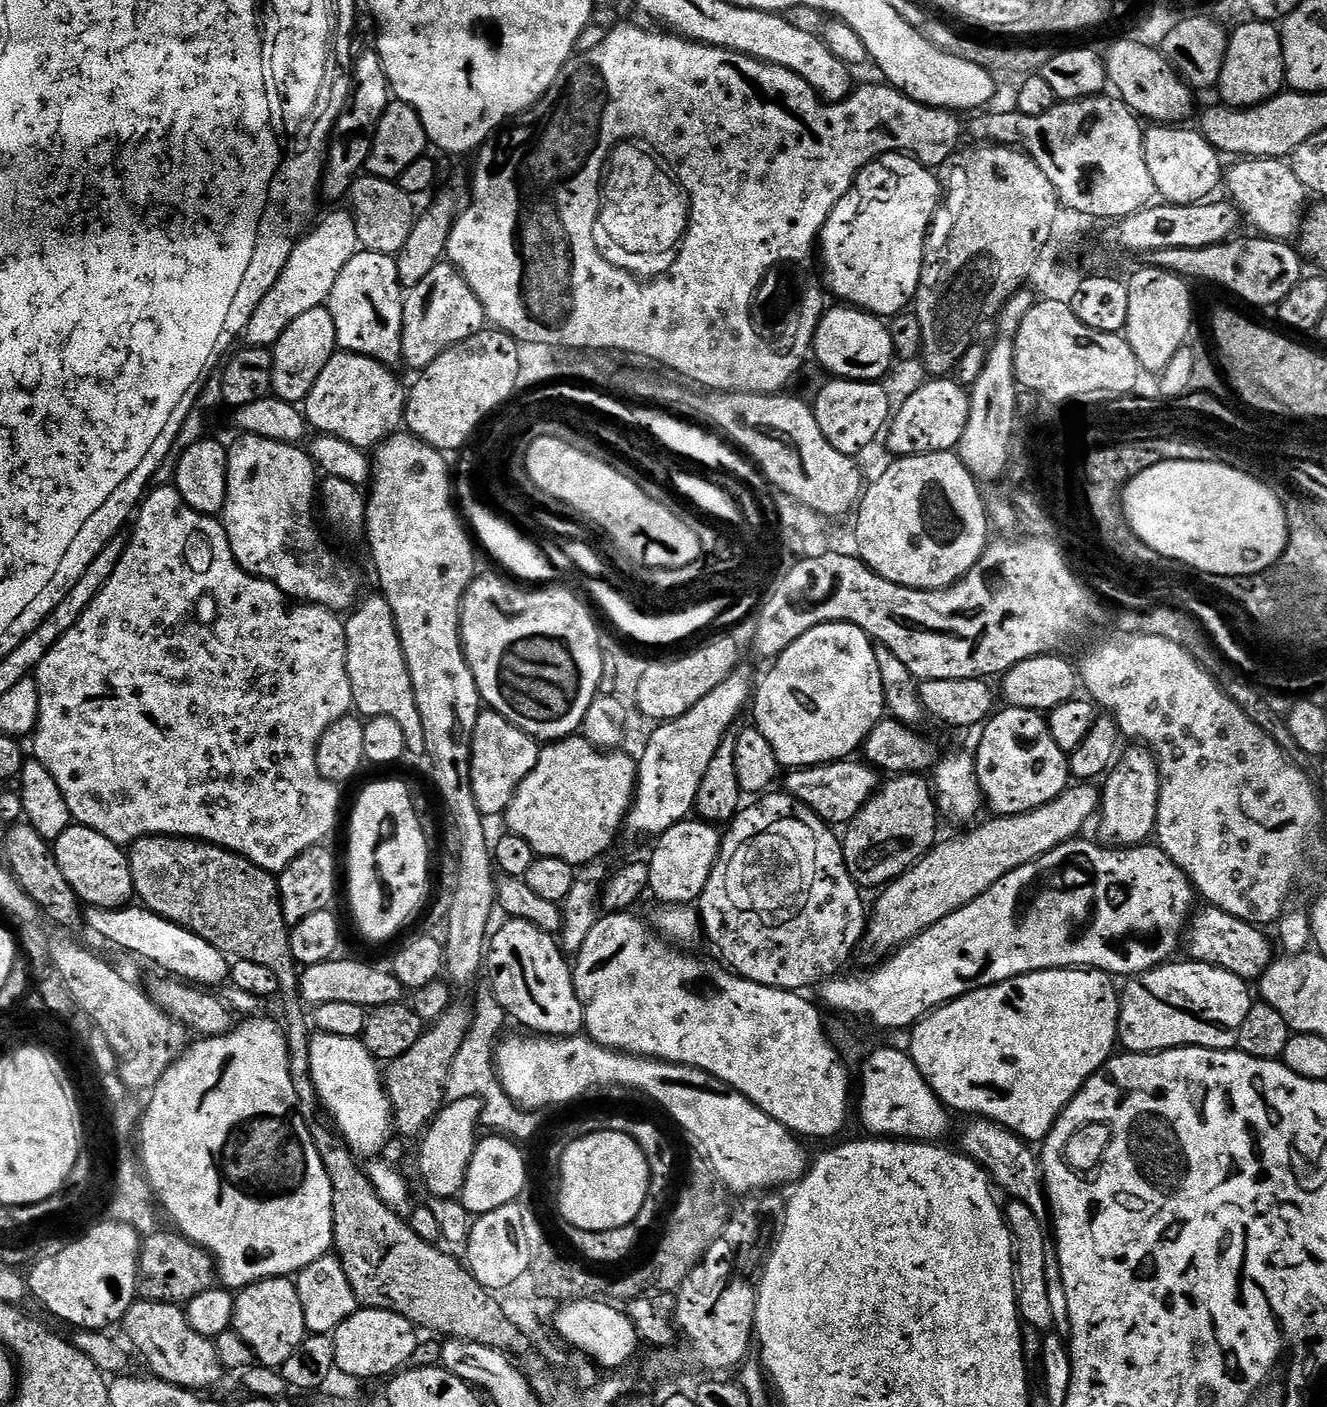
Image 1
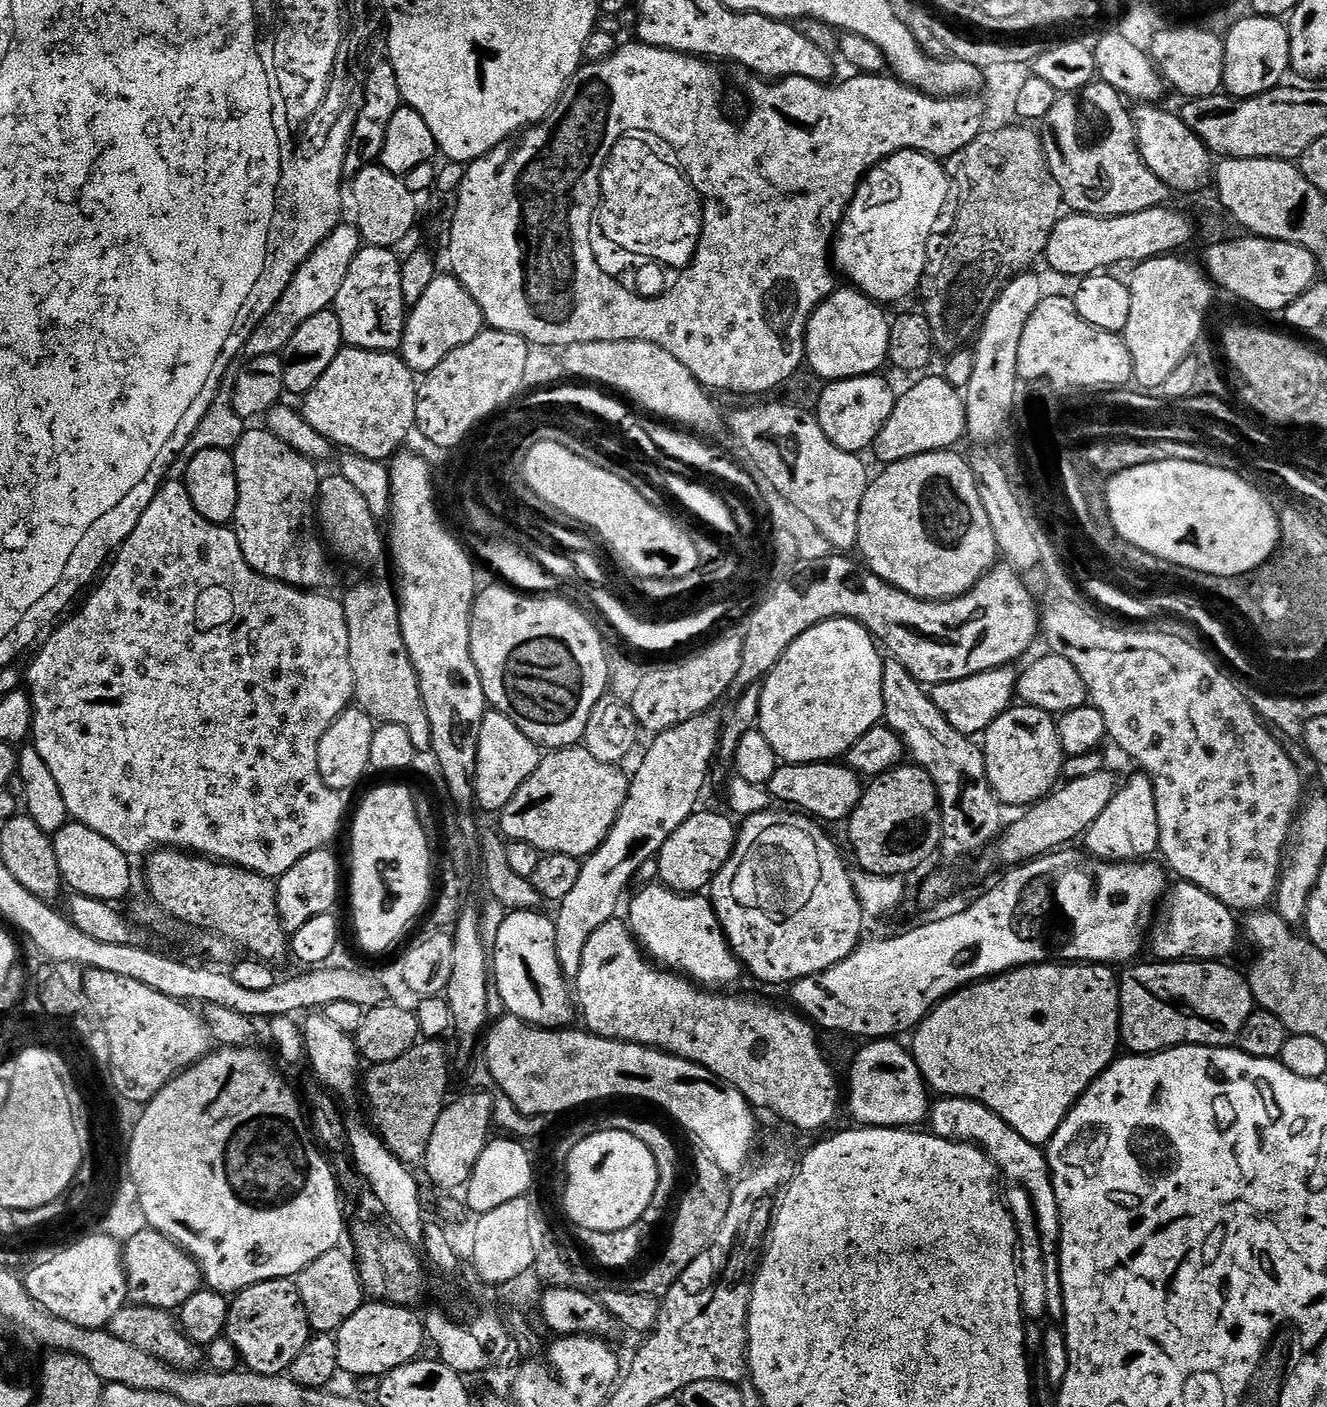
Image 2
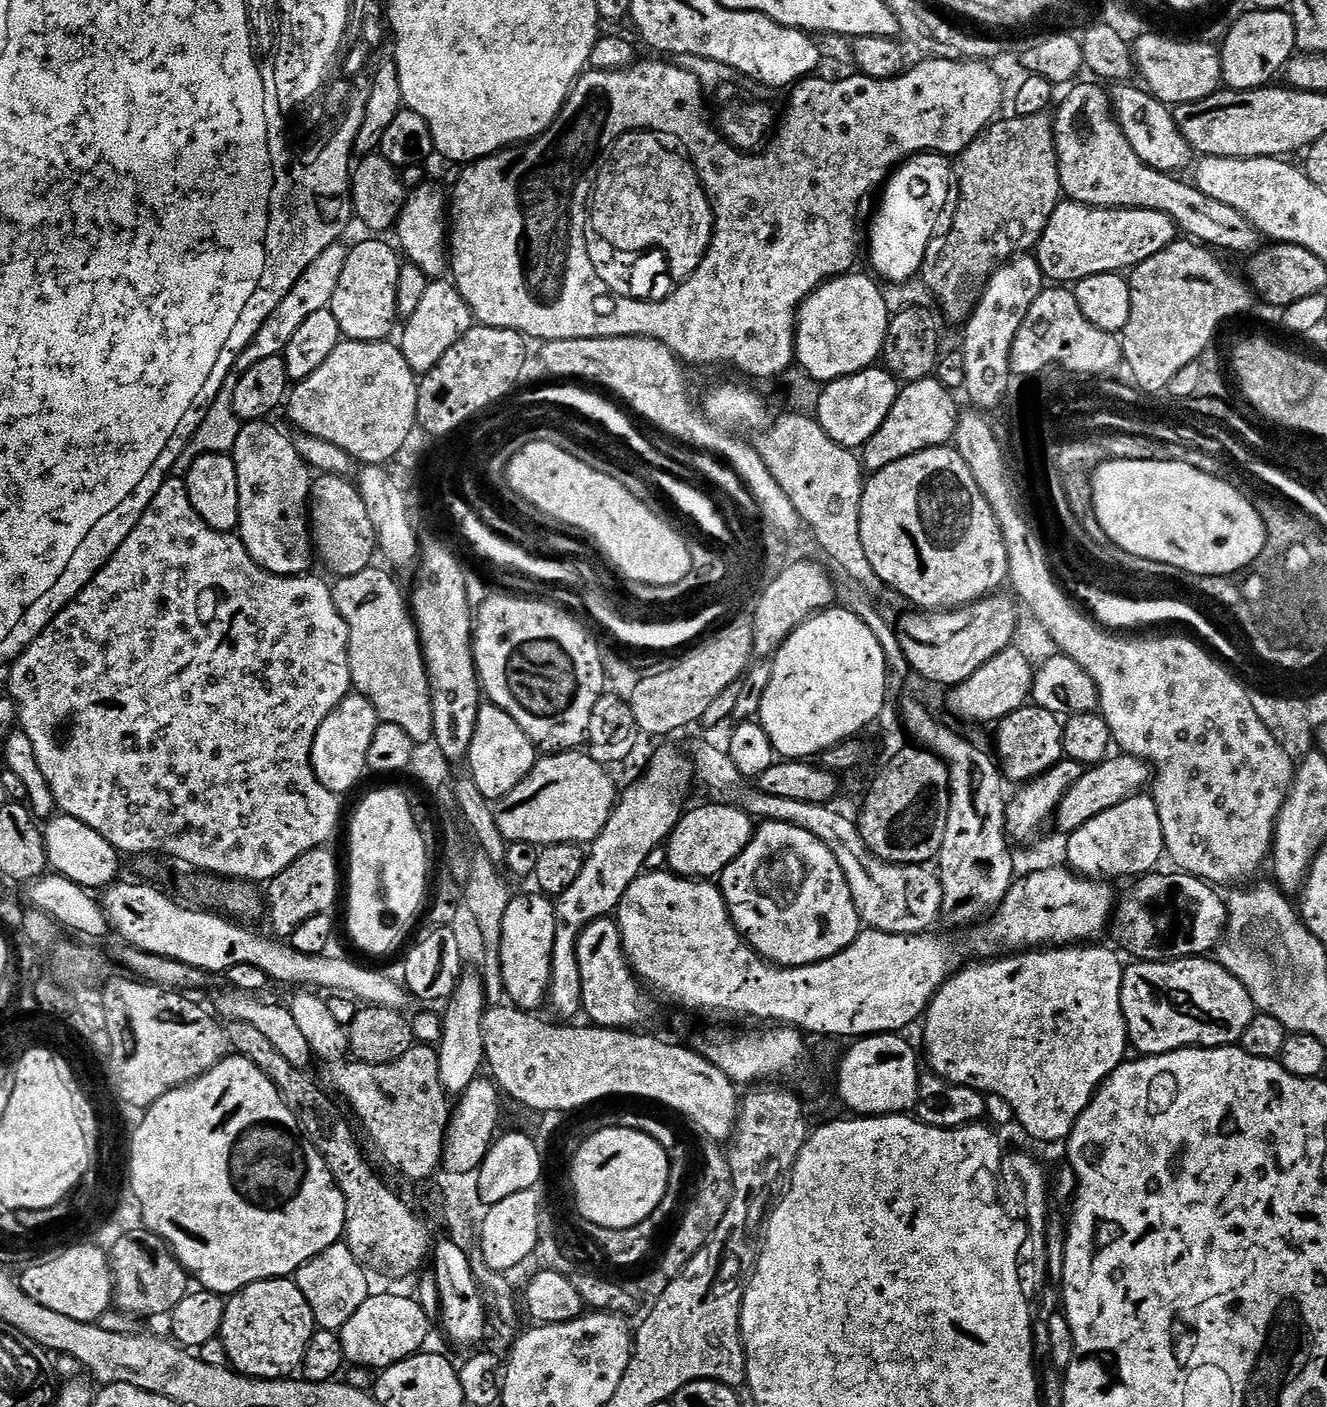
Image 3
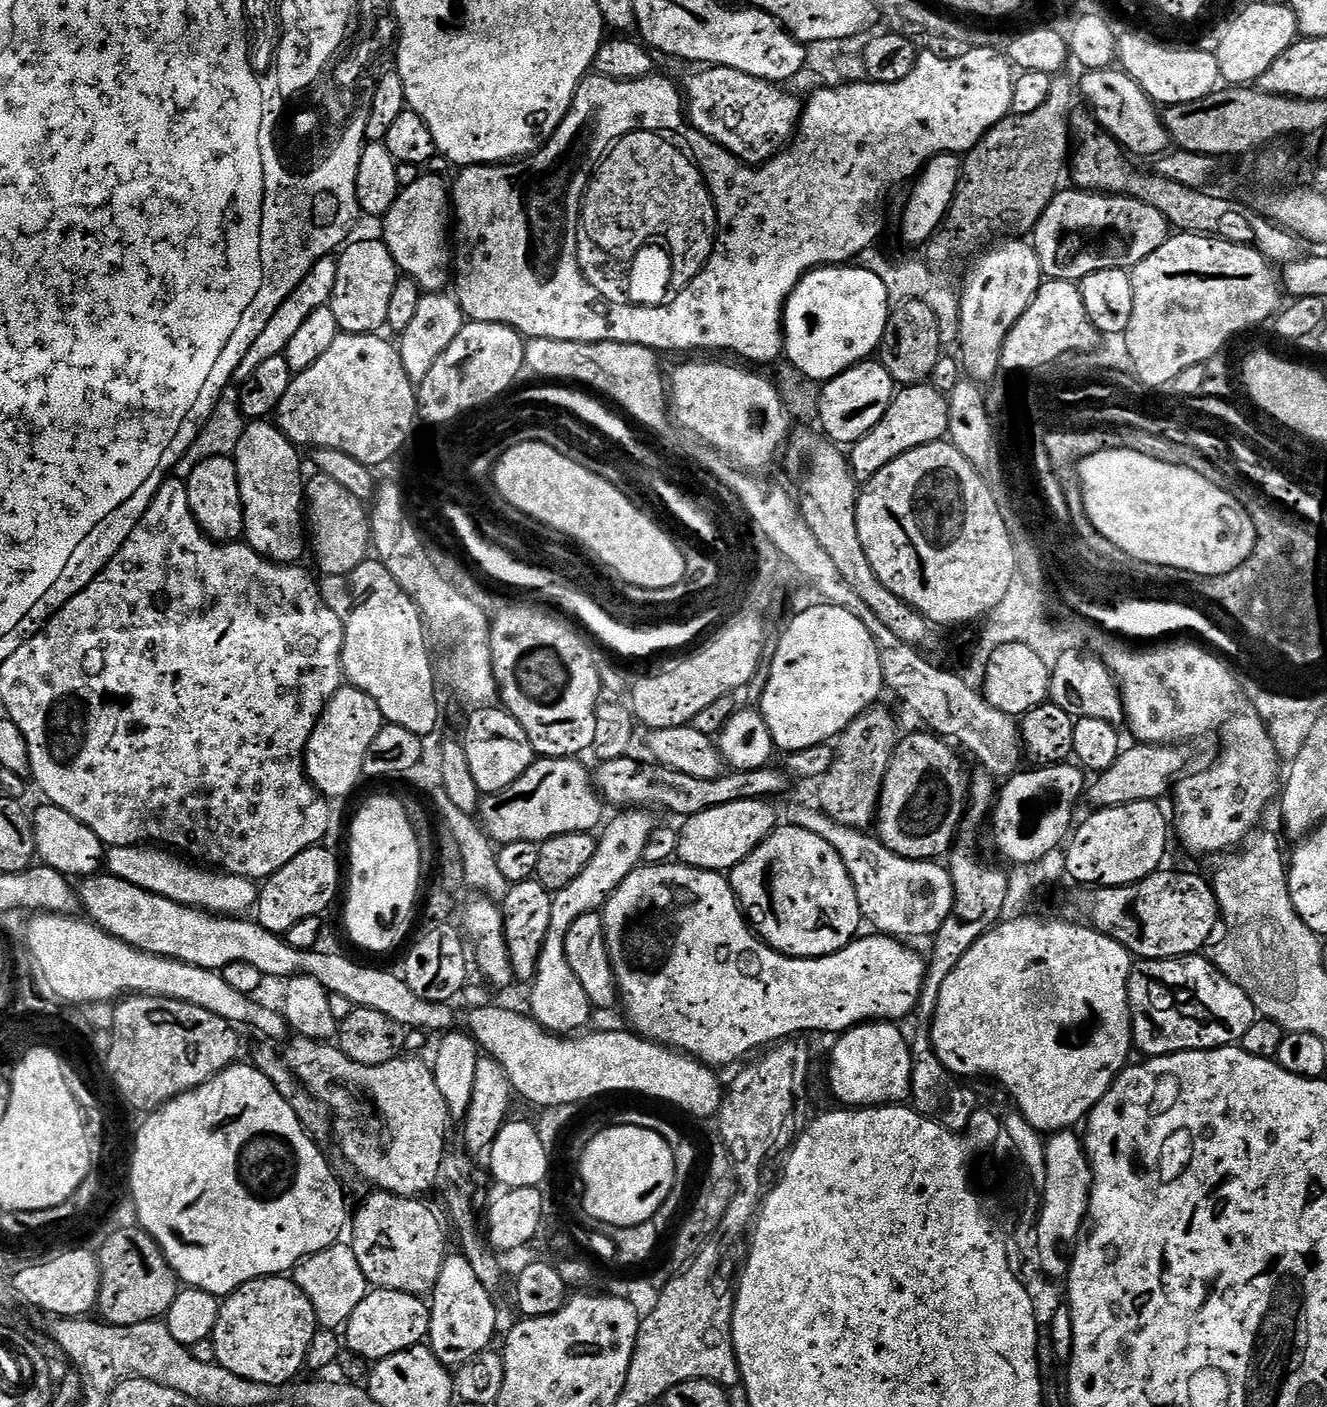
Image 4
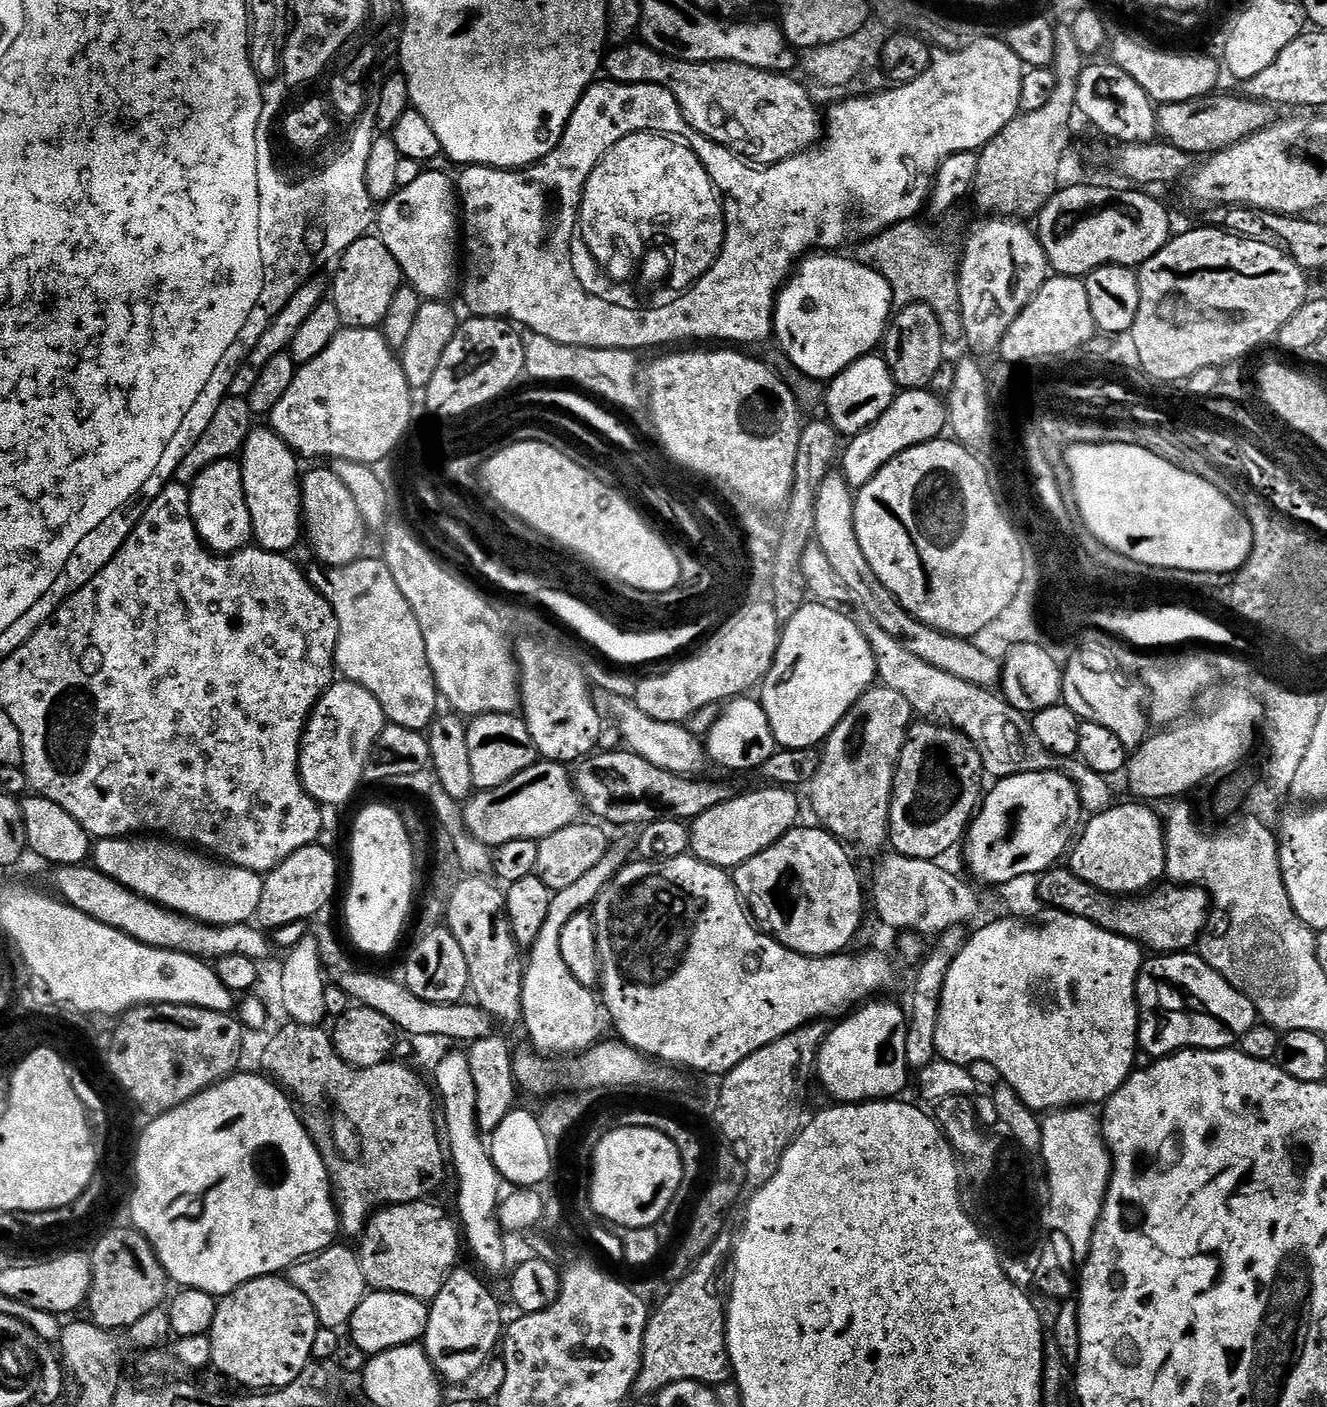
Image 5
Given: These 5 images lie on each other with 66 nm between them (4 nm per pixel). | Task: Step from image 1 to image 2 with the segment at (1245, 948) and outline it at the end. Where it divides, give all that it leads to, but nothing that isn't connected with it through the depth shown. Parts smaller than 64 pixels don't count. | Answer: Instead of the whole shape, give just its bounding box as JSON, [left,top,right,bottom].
[1150,882,1242,962]

